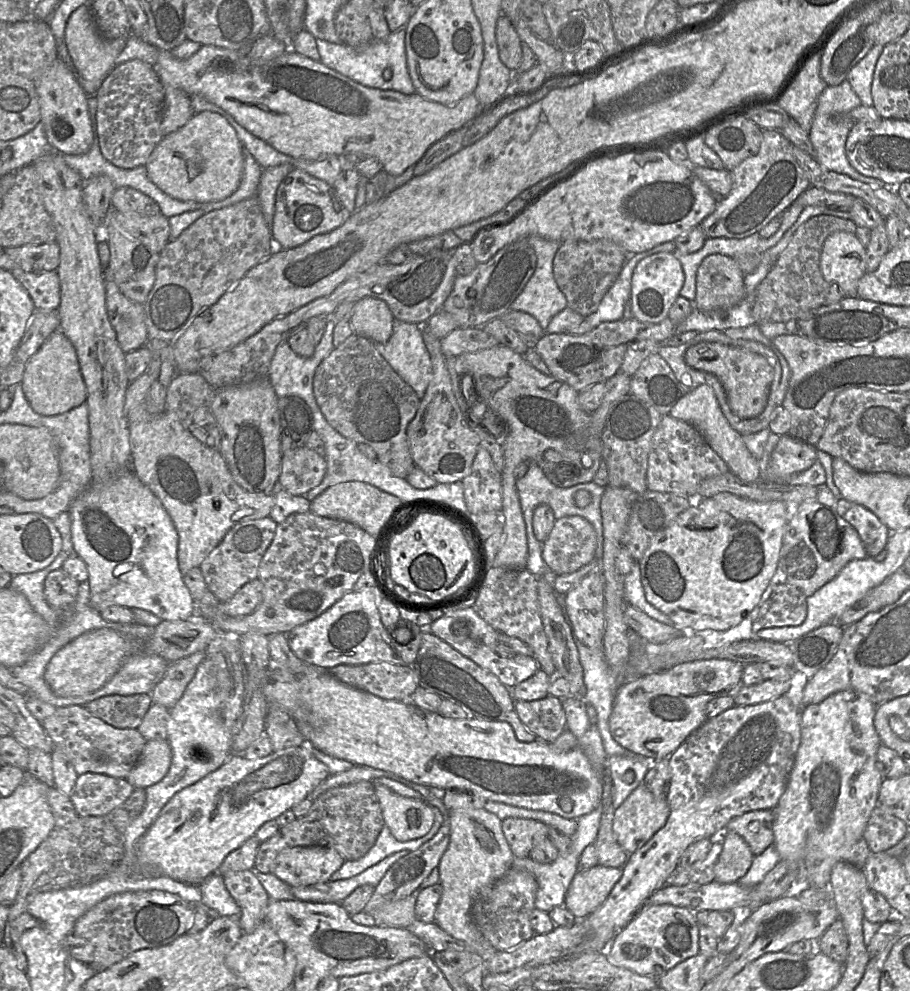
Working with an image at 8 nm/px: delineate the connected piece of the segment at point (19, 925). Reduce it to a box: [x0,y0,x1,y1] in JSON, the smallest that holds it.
[2,788,145,974]

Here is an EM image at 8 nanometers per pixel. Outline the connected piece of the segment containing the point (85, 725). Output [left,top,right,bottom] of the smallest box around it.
[41,706,146,779]

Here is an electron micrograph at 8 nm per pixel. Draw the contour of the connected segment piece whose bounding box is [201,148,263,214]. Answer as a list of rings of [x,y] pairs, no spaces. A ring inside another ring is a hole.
[[[243,148],[243,156],[243,173],[238,189],[231,196],[223,200],[204,202],[204,205],[201,205],[201,209],[205,214],[213,210],[236,204],[256,195],[263,168],[245,148]]]

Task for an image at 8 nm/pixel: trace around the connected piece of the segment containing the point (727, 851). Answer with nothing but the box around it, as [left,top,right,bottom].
[714,832,754,882]

